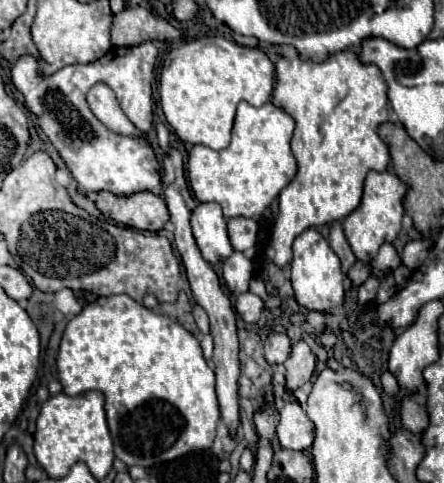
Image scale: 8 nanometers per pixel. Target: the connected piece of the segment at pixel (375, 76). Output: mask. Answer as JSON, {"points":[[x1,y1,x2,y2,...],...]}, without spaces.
{"points":[[341,50,329,54,329,58,325,58,323,62,305,60,303,56,297,56,293,60,281,58,275,64,275,72,277,84,271,102,289,116,293,116,293,120,297,122,291,150,299,168,297,176,279,194,279,218,273,228,273,262,279,268,285,268,287,264,291,264,293,258,293,240,307,228,333,224,349,216,349,212,355,212,357,204,361,204,361,188,367,172,385,172,391,158,387,144,377,134,377,126,387,120,387,84,377,66,365,66,359,62,355,52]]}

